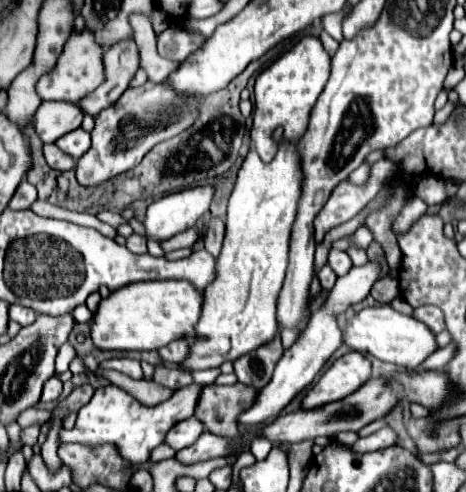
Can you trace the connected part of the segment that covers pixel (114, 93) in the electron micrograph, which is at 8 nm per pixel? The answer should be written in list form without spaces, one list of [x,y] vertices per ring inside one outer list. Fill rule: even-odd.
[[[123,41],[107,49],[103,53],[103,67],[105,83],[101,83],[95,91],[77,101],[77,107],[81,107],[83,113],[89,113],[93,117],[105,107],[111,107],[121,97],[135,71],[139,69],[139,53],[135,41]]]

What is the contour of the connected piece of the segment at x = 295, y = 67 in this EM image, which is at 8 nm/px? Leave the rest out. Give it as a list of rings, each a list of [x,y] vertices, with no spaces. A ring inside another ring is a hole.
[[[303,35],[287,53],[275,59],[255,79],[255,115],[251,127],[251,145],[263,161],[273,159],[277,147],[271,141],[275,129],[283,129],[285,141],[295,141],[307,131],[309,113],[329,79],[329,53],[315,35]]]

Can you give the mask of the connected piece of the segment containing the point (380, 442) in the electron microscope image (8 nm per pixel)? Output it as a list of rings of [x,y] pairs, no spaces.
[[[383,427],[383,429],[379,429],[377,433],[373,433],[369,437],[357,439],[353,445],[349,445],[349,449],[351,451],[357,451],[357,453],[379,451],[379,449],[387,449],[387,447],[395,445],[395,441],[397,441],[397,435],[389,427]]]

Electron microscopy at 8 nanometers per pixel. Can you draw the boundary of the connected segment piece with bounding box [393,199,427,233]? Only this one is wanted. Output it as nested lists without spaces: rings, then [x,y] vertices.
[[[413,199],[413,201],[409,201],[407,203],[407,207],[401,211],[401,215],[397,217],[397,221],[393,223],[393,231],[405,231],[405,229],[409,229],[409,225],[415,221],[415,219],[419,219],[423,213],[427,211],[427,205],[421,201],[421,199]]]

